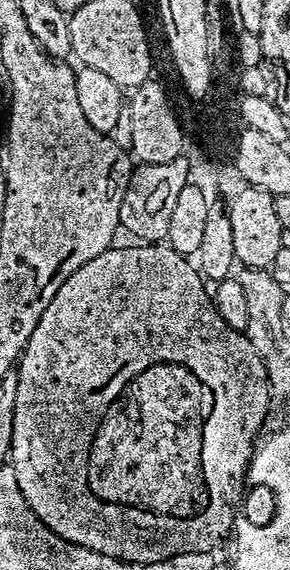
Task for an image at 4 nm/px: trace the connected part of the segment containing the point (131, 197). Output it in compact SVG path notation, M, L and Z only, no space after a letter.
M181 155L170 159L170 163L150 163L149 165L140 163L133 168L132 178L128 181L126 195L122 199L120 208L120 223L126 230L133 233L133 238L144 243L160 243L167 238L170 231L170 215L174 212L174 202L177 201L182 187L189 185L187 159Z

